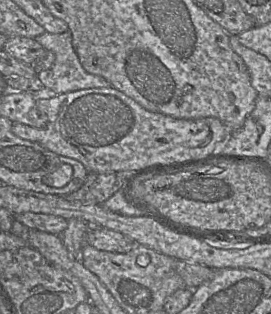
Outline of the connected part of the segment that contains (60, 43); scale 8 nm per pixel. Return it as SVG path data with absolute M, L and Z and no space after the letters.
M69 30L60 34L44 32L35 40L45 50L55 54L53 66L37 76L46 88L57 95L83 89L112 87L103 77L86 72L73 48Z

